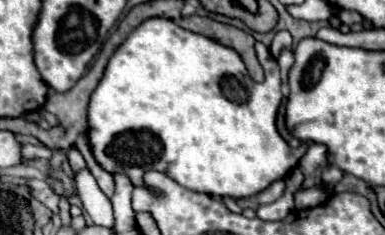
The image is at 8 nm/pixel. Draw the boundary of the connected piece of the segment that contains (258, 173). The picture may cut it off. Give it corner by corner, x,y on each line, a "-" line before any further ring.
149,17
137,25
111,55
103,77
89,97
87,137
95,161
107,173
123,173
133,185
143,185
143,173
155,169
179,185
229,197
251,197
269,183
283,179
303,157
307,145
291,149
275,131
275,115
281,105
279,65
263,43
255,45
265,81
255,83
241,57
217,41
179,27
173,19

